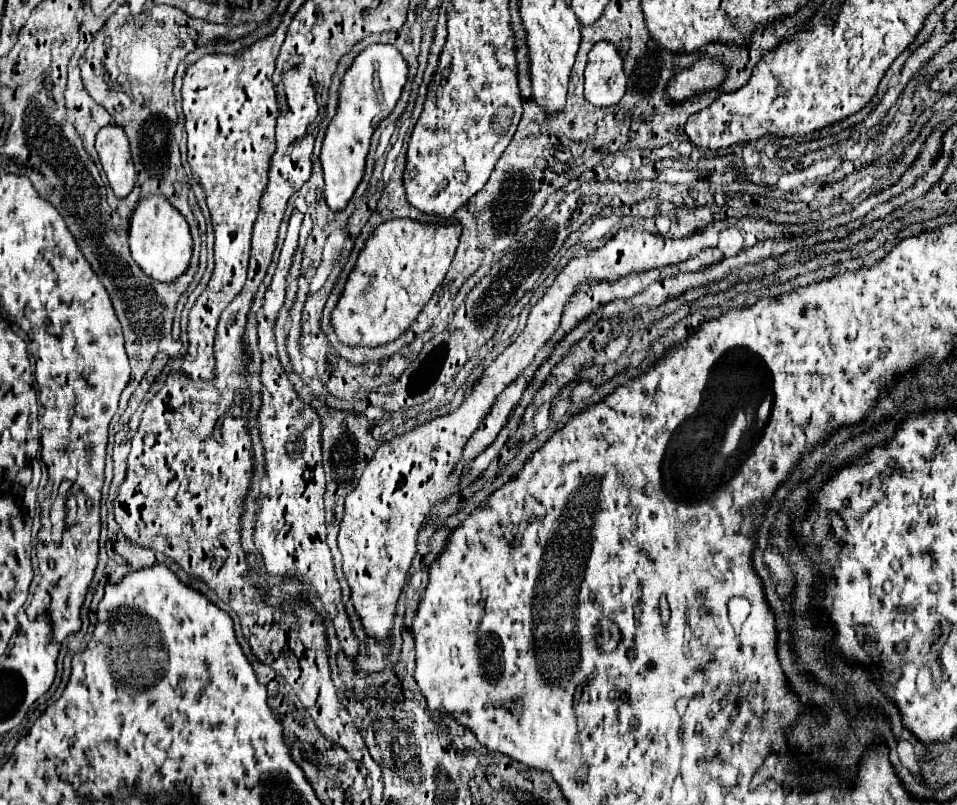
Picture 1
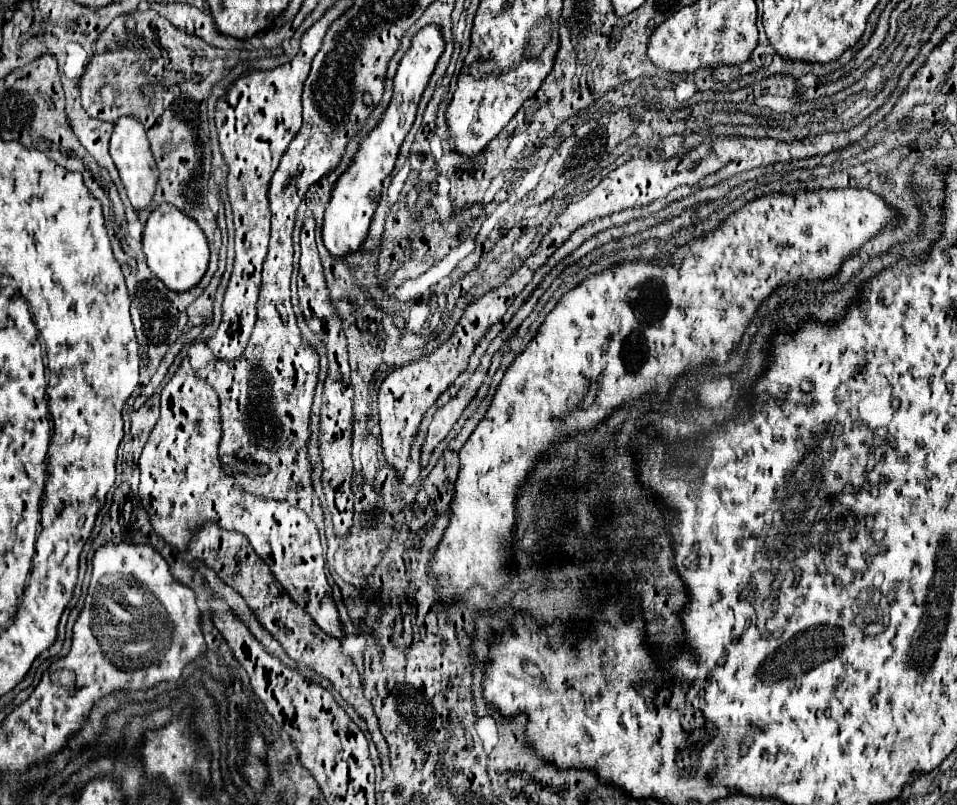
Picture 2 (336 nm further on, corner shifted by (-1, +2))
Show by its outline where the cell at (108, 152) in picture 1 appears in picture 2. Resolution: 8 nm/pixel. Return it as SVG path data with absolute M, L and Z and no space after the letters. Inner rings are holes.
M122 116L122 118L116 120L114 132L112 132L112 138L110 138L110 156L114 160L114 166L118 168L118 174L120 174L122 186L126 188L130 204L136 210L146 208L150 204L152 196L154 196L154 186L156 186L156 180L158 180L158 168L156 168L154 156L150 152L144 126L138 122L138 118Z

